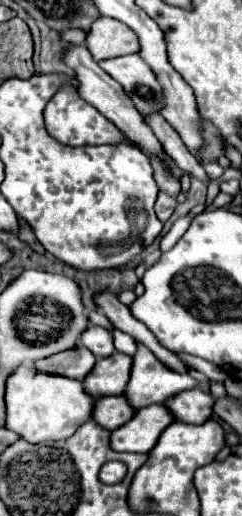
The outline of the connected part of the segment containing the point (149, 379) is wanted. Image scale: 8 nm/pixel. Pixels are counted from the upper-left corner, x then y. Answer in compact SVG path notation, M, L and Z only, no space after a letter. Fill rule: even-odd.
M137 342L137 354L133 356L133 370L131 380L127 384L125 396L129 396L129 402L133 408L145 408L149 404L165 402L167 398L197 388L199 382L189 374L177 374L169 370L165 364L161 364L149 348Z

